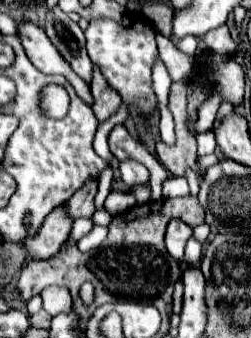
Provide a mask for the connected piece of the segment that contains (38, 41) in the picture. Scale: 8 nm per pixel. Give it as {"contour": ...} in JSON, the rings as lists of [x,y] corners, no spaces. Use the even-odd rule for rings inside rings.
{"contour":[[[22,23],[20,25],[20,41],[26,49],[26,55],[28,59],[32,61],[32,65],[46,73],[46,75],[62,75],[66,77],[74,91],[78,93],[78,97],[86,103],[86,105],[94,105],[94,97],[90,93],[90,85],[80,79],[72,67],[66,63],[66,59],[62,59],[62,55],[58,53],[58,49],[50,43],[50,39],[46,39],[46,33],[42,31],[42,27],[34,25],[34,23]]]}

